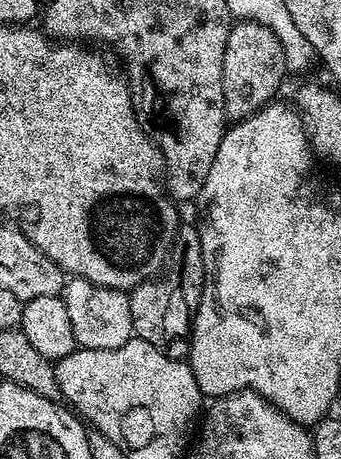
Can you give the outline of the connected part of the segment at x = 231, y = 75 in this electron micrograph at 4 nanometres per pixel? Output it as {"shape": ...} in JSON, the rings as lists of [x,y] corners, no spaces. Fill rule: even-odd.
{"shape":[[[252,20],[236,23],[232,27],[223,49],[225,50],[225,58],[223,59],[223,103],[221,112],[224,117],[228,116],[228,121],[238,122],[249,118],[254,112],[263,111],[268,104],[276,99],[275,91],[282,86],[283,75],[288,75],[289,72],[287,59],[285,58],[285,50],[279,39],[273,34],[273,30]]]}

